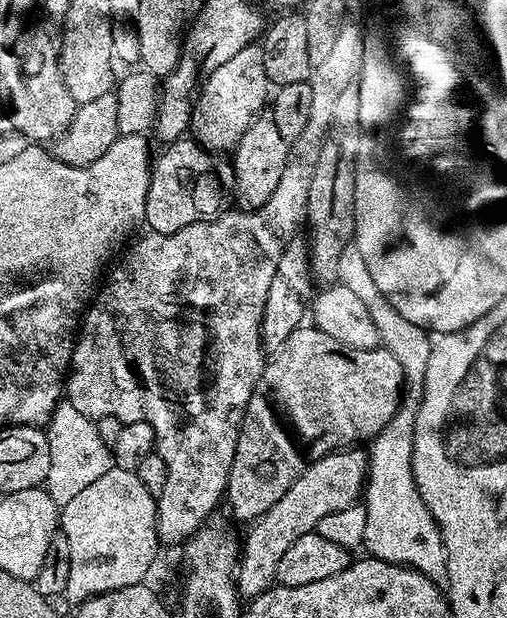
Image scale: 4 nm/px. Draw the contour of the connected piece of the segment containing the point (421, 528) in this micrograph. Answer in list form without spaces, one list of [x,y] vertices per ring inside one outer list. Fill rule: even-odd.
[[[355,243],[345,246],[345,250],[342,251],[341,258],[338,259],[337,274],[339,275],[338,283],[349,286],[349,290],[353,290],[353,294],[357,294],[357,298],[361,298],[361,303],[369,310],[369,318],[373,318],[373,326],[377,326],[382,347],[388,348],[393,354],[393,358],[397,358],[397,362],[401,362],[405,385],[405,395],[399,408],[393,414],[393,418],[389,418],[386,426],[379,431],[369,444],[369,463],[367,465],[367,482],[365,485],[365,507],[367,513],[365,514],[363,548],[366,551],[371,551],[368,553],[374,559],[384,560],[390,564],[401,564],[404,568],[412,568],[429,580],[436,582],[446,581],[447,551],[443,545],[437,522],[433,518],[433,514],[429,514],[429,510],[417,490],[415,479],[413,478],[413,466],[411,465],[411,459],[413,458],[413,430],[415,429],[419,400],[423,397],[425,366],[429,366],[429,354],[431,353],[433,343],[432,337],[426,328],[413,326],[413,322],[409,322],[402,314],[397,314],[397,310],[393,310],[393,306],[389,306],[389,298],[385,298],[385,294],[381,294],[380,288],[373,283],[373,277],[369,275],[365,258],[361,254],[361,250],[357,250]]]

